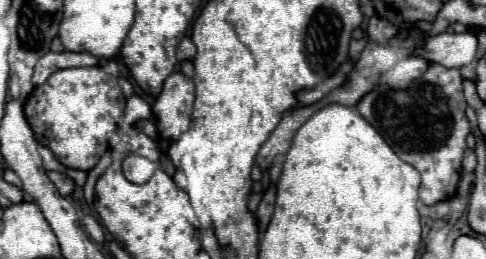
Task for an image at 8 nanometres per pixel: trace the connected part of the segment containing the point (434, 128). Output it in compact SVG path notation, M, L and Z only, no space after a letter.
M432 63L422 77L412 81L410 87L392 89L380 83L356 105L356 111L384 137L392 151L418 169L422 175L420 201L424 205L434 205L456 195L460 161L466 149L466 135L470 133L464 109L466 101L460 71L436 63Z

